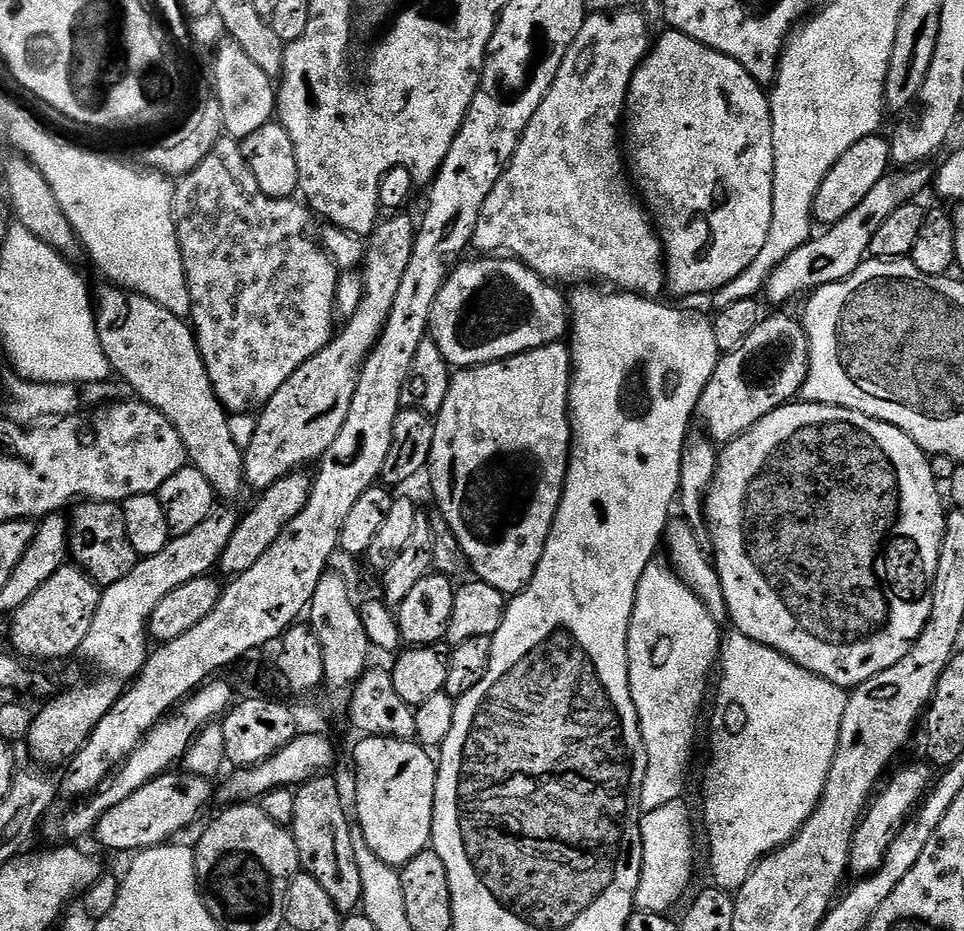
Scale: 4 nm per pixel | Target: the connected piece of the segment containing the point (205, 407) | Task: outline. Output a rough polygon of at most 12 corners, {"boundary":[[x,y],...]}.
{"boundary":[[119,286],[95,297],[109,369],[172,420],[232,502],[244,453],[196,334]]}

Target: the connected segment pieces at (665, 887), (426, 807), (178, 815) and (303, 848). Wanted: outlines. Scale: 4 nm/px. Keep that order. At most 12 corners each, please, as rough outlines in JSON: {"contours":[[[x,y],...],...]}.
{"contours":[[[684,807],[641,817],[635,907],[667,913],[692,876]],[[415,739],[356,744],[356,814],[397,870],[432,839],[437,761]],[[169,770],[98,818],[112,852],[167,844],[208,808],[213,781]],[[332,774],[295,789],[300,867],[341,914],[361,907],[350,816]]]}

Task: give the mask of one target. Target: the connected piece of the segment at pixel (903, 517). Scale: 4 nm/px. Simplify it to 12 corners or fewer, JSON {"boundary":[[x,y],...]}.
{"boundary":[[789,402],[706,501],[731,627],[845,690],[930,618],[898,426]]}

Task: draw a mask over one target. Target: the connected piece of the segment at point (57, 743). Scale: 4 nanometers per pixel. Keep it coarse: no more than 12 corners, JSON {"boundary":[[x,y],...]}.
{"boundary":[[238,523],[190,534],[101,591],[79,650],[100,673],[35,713],[26,745],[62,764],[148,660],[148,618],[209,575]]}

